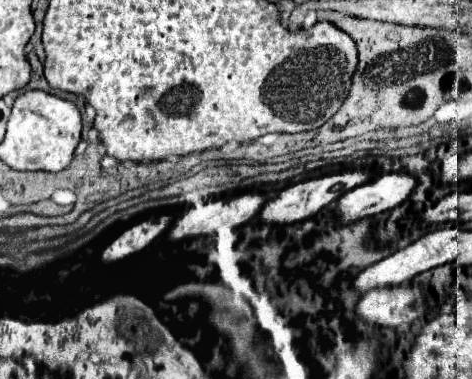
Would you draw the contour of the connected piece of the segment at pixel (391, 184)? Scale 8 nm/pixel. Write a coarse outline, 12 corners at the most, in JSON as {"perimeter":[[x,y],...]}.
{"perimeter":[[407,172],[377,174],[343,194],[347,224],[403,204],[417,188]]}

